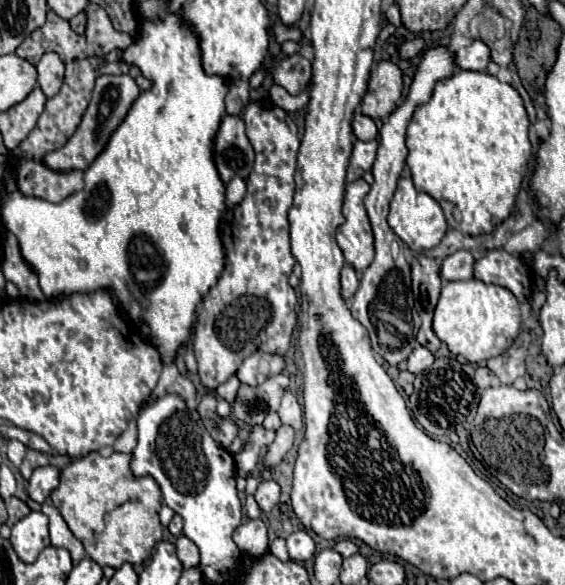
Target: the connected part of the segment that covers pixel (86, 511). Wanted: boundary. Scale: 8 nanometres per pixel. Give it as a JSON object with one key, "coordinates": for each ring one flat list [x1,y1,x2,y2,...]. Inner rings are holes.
{"coordinates":[[92,452,63,468,61,484,51,492,53,506,61,512,73,535,85,544,87,556,99,566,119,568,125,562,143,564,163,536,163,526,157,516,161,490,149,476,135,478,129,470,129,462,131,454,113,452,105,458,99,452],[133,524,137,524,135,530]]}

